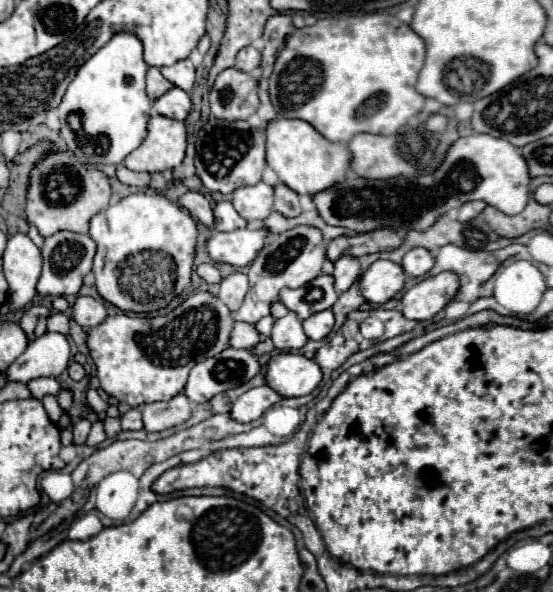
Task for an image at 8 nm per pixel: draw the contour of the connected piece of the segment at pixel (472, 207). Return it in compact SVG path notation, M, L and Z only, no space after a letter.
M465 202L465 204L459 206L455 218L457 218L459 222L469 222L469 220L473 220L475 216L479 216L485 206L487 206L485 202Z

